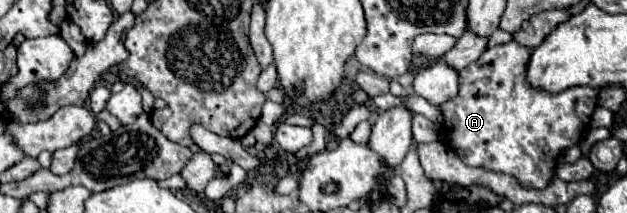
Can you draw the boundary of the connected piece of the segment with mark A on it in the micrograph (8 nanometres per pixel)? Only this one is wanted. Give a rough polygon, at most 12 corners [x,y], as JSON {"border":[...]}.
{"border":[[492,46],[444,102],[462,162],[546,188],[600,90],[526,80]]}

